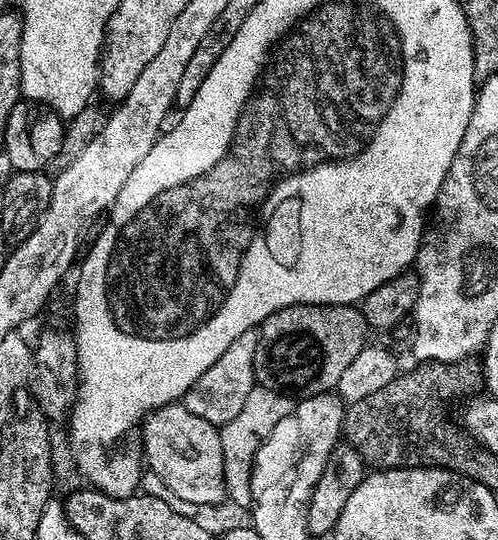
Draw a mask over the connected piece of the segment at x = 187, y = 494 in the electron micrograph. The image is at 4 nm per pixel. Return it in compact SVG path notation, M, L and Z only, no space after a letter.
M176 402L155 409L147 418L142 432L146 467L160 476L177 498L194 505L219 504L228 499L229 487L216 425L205 422L205 418L197 418L197 414L187 409L186 403Z

